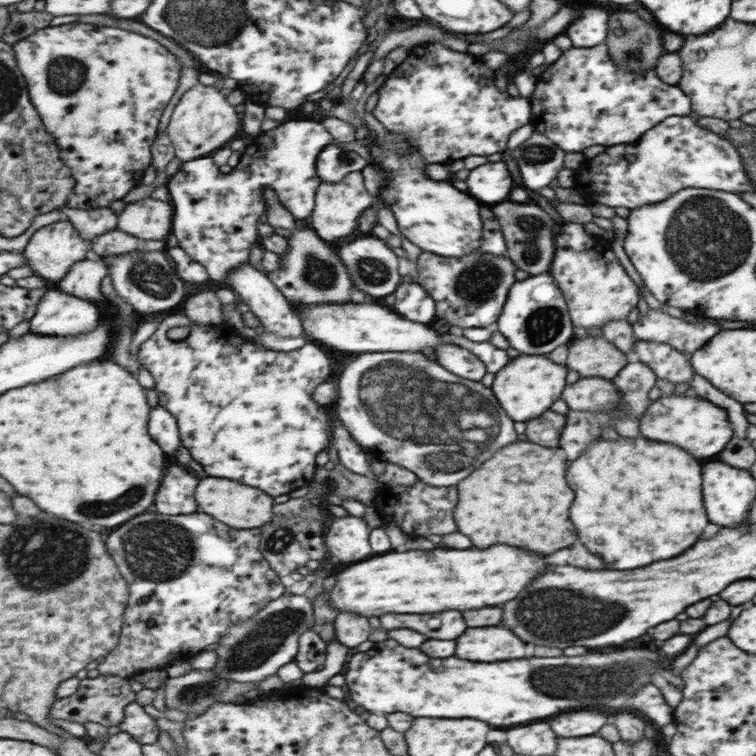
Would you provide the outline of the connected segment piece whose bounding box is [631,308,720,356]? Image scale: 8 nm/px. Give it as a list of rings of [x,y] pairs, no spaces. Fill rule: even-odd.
[[[649,308],[646,314],[640,314],[637,322],[631,325],[631,331],[637,341],[667,344],[689,356],[718,334],[720,329],[712,320],[715,319],[687,324],[679,318],[668,316],[663,309]]]

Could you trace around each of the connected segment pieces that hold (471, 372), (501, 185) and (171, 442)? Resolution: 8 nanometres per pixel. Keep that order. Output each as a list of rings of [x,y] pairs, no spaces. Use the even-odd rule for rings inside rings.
[[[453,344],[437,346],[435,354],[437,354],[435,361],[440,363],[444,370],[453,370],[451,373],[457,377],[480,382],[485,374],[483,362],[479,362],[471,352],[461,350]]]
[[[493,162],[469,170],[465,184],[473,198],[481,202],[501,202],[505,196],[509,196],[513,180],[503,162]]]
[[[161,404],[153,407],[149,430],[153,438],[157,438],[156,442],[161,442],[161,449],[170,458],[183,446],[177,418]]]

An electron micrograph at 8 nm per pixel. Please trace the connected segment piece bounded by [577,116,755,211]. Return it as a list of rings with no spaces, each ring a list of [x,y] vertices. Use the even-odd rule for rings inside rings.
[[[688,116],[667,117],[632,143],[605,147],[595,158],[583,160],[578,170],[583,170],[578,174],[589,174],[587,180],[579,180],[577,184],[594,202],[631,211],[667,200],[681,189],[755,192],[736,147],[723,137],[699,128]]]

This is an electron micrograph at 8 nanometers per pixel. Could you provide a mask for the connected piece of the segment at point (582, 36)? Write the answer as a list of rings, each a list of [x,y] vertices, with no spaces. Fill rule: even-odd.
[[[583,8],[579,18],[565,30],[565,36],[571,38],[573,47],[601,44],[605,40],[605,34],[607,34],[607,14],[599,8]]]

